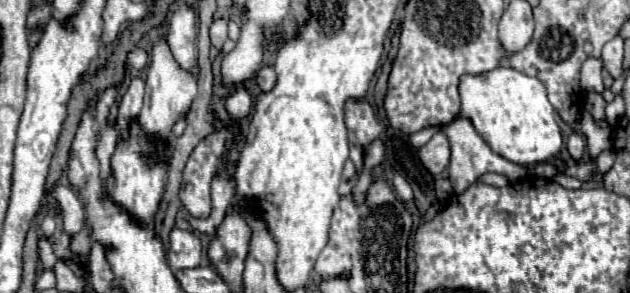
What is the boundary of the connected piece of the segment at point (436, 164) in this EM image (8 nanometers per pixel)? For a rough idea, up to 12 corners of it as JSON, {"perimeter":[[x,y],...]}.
{"perimeter":[[438,131],[418,149],[422,165],[444,173],[450,163],[450,141]]}

